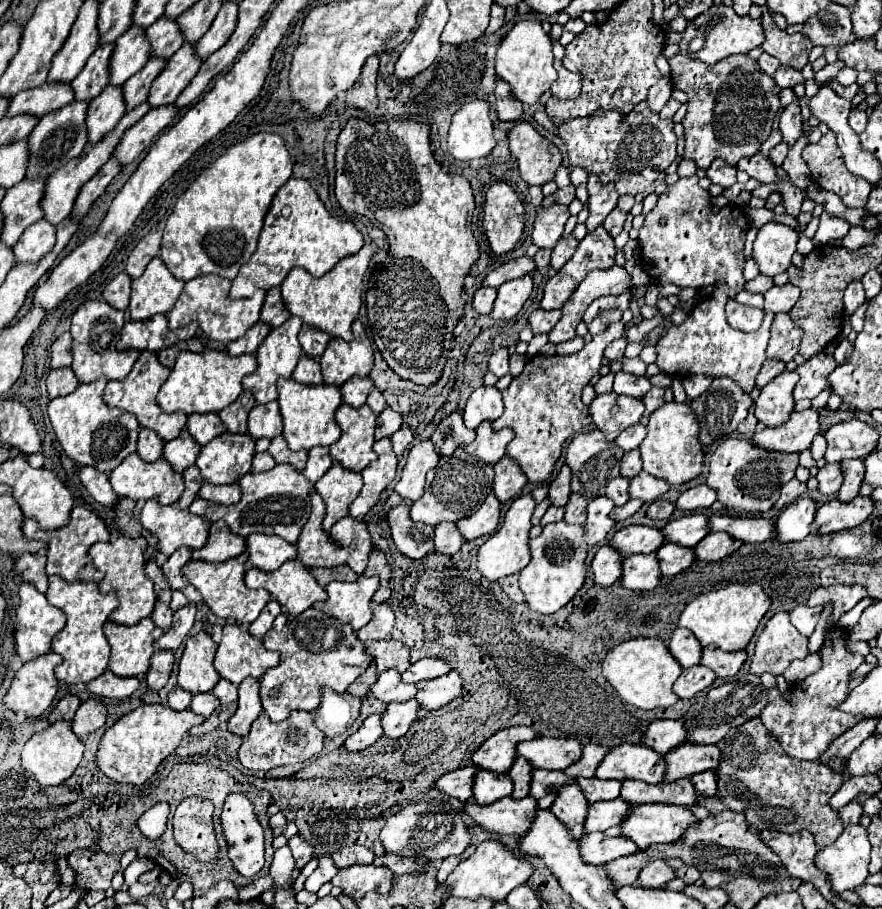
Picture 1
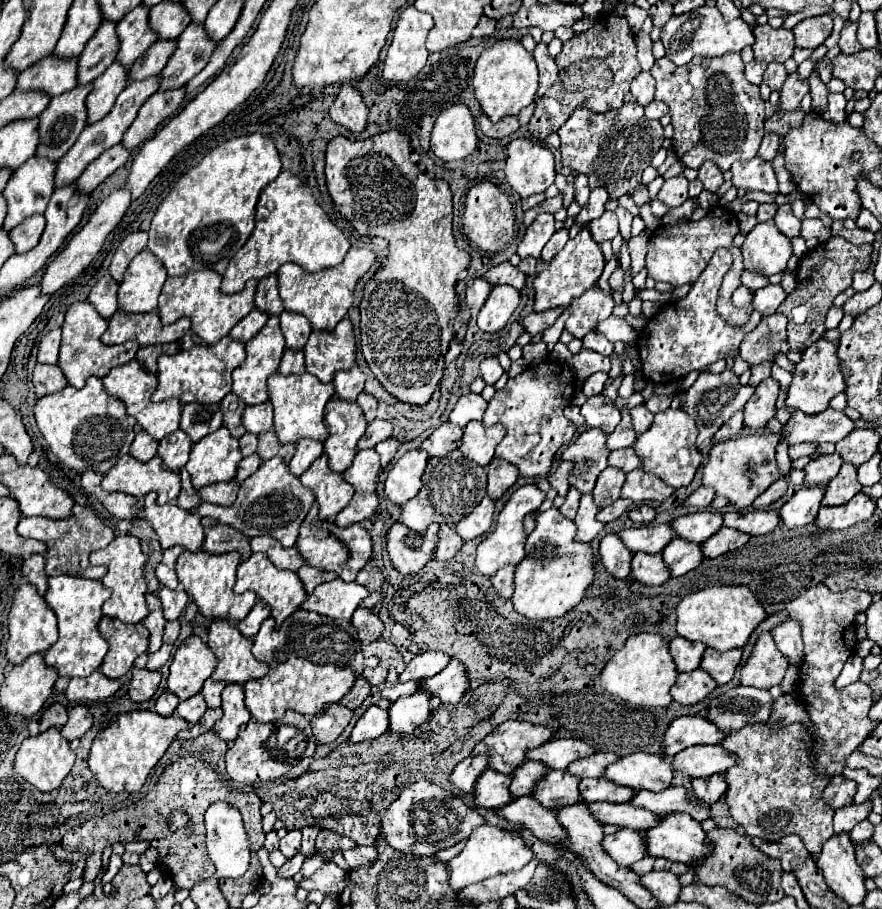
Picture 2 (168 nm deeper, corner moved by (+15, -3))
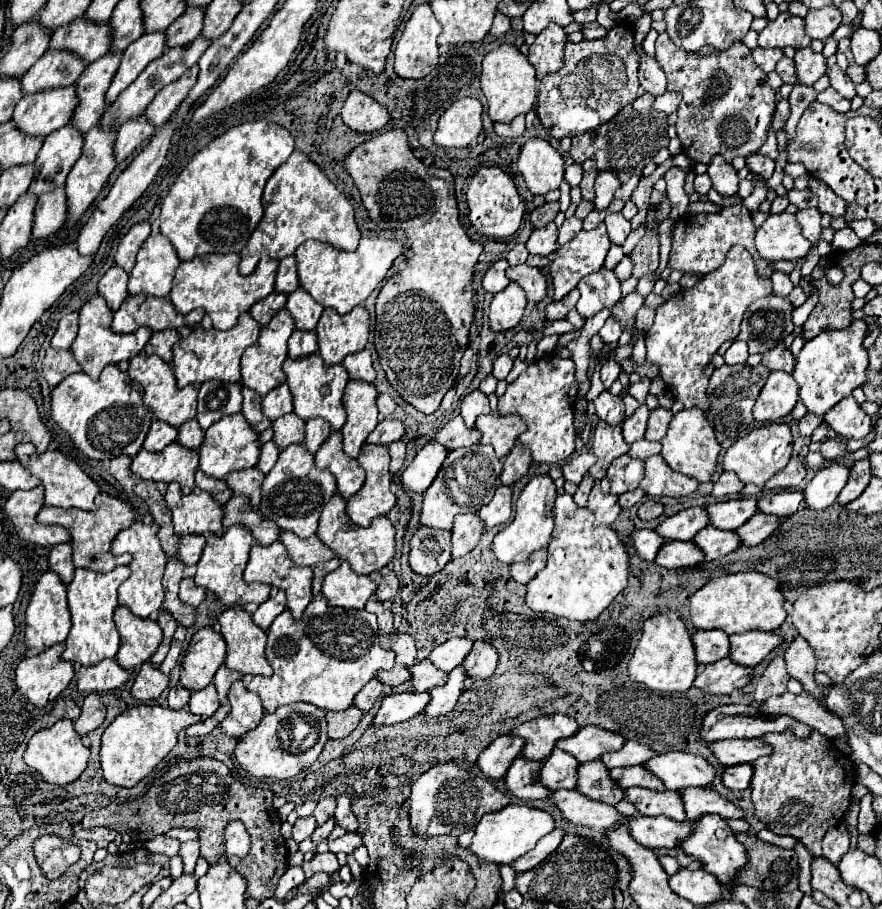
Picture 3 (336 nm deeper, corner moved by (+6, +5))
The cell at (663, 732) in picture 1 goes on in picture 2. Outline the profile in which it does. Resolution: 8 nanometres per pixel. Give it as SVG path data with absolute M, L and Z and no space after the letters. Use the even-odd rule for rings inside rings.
M700 715L678 717L662 737L662 753L666 757L672 757L692 745L716 745L724 735L726 733L722 733L714 723Z

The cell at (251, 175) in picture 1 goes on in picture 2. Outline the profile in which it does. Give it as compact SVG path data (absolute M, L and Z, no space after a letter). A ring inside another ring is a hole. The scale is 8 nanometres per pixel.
M260 133L230 139L212 149L200 165L178 179L156 209L150 223L148 251L166 267L170 277L192 271L224 273L232 255L242 249L254 229L254 207L260 191L278 177L280 155Z

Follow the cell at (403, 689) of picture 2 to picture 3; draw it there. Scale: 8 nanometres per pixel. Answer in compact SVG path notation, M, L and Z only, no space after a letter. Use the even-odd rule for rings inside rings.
M421 661L421 663L417 663L417 665L413 665L411 669L411 675L413 675L413 679L409 681L409 685L411 685L411 689L413 691L429 691L429 689L433 689L433 687L439 687L439 685L445 685L445 681L447 681L447 673L445 671L441 671L441 669L437 669L431 661Z

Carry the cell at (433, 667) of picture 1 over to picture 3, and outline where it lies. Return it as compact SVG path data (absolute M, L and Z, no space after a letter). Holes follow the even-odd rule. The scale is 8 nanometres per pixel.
M453 637L453 639L445 641L443 645L435 647L427 659L433 661L435 667L445 669L449 673L457 665L461 665L461 661L465 661L471 647L473 647L473 639L469 639L469 637Z

